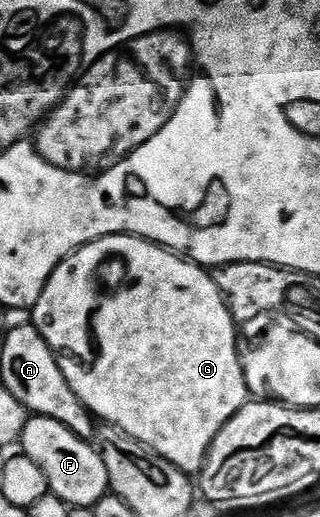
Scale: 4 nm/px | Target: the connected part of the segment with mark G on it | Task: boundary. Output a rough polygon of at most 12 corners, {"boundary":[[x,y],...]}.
{"boundary":[[94,240],[99,294],[149,254],[141,342],[77,342],[53,270],[31,323],[96,421],[198,474],[249,403],[208,269]]}

